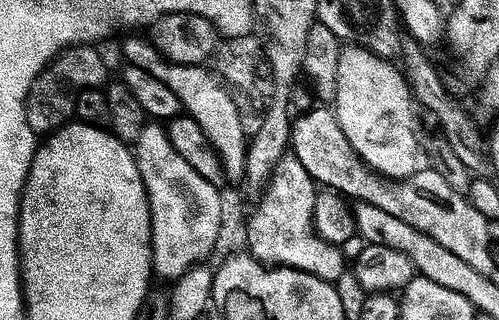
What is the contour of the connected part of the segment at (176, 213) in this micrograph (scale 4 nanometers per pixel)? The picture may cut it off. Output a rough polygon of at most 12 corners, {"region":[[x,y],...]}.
{"region":[[145,123],[134,140],[152,271],[175,282],[224,228],[221,189]]}

